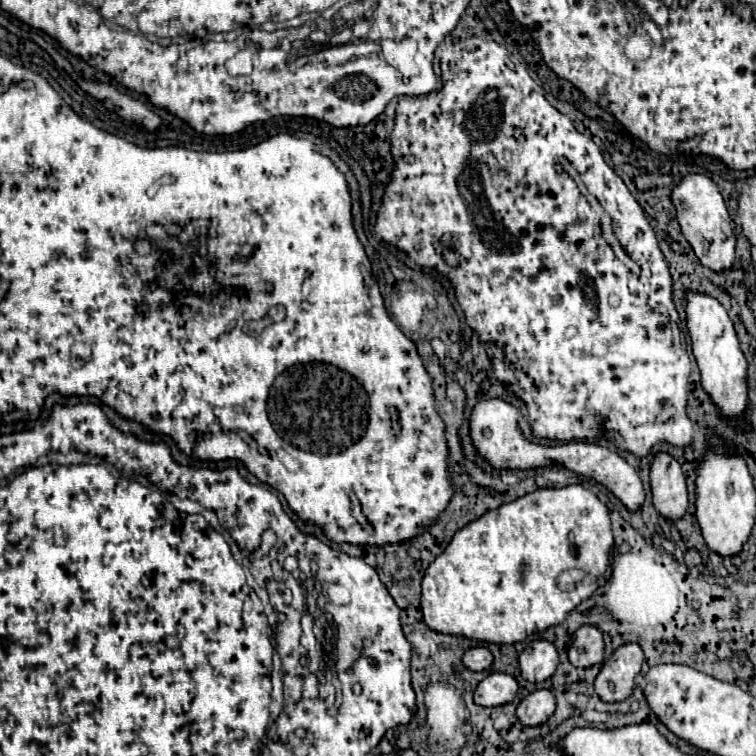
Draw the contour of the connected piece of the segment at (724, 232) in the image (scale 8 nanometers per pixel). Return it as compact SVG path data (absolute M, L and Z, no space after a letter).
M703 174L685 176L679 186L673 190L673 204L677 210L677 220L681 224L681 232L691 244L693 252L701 260L701 264L713 272L729 270L735 262L735 222L731 220L725 200L717 188L717 184Z

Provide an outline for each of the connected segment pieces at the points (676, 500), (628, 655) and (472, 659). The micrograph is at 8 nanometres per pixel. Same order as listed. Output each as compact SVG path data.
M657 454L651 464L651 494L657 512L669 520L687 514L687 484L679 462L669 454Z
M623 644L601 668L601 676L613 684L615 700L627 700L633 694L635 674L641 672L643 650L637 644Z
M477 646L477 648L471 648L471 650L465 652L463 664L465 664L469 670L487 670L487 668L491 668L491 664L493 664L493 654L491 654L487 648Z

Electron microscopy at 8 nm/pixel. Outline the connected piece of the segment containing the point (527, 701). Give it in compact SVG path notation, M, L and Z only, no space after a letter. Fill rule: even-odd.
M535 690L517 706L517 718L523 726L541 726L555 712L555 696L549 690Z

